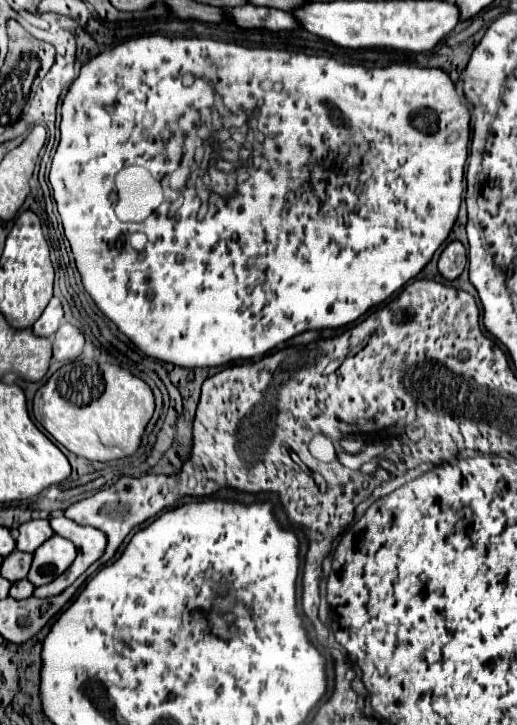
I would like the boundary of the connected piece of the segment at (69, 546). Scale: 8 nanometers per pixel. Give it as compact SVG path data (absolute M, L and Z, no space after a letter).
M53 535L39 551L33 553L33 565L27 579L35 587L51 583L69 569L69 565L75 561L75 555L77 547L69 539Z

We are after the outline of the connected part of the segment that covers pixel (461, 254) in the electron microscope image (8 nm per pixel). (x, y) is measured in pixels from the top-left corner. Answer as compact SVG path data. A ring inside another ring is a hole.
M453 241L449 243L441 257L439 257L439 273L447 279L447 281L453 281L457 279L463 269L465 269L465 263L467 263L467 253L465 253L465 247L459 243L459 241Z

